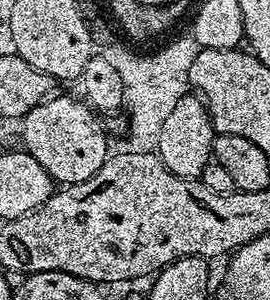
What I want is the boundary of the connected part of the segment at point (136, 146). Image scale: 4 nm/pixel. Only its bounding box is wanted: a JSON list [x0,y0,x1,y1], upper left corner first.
[96,34,201,154]

